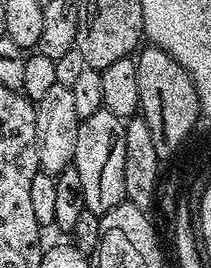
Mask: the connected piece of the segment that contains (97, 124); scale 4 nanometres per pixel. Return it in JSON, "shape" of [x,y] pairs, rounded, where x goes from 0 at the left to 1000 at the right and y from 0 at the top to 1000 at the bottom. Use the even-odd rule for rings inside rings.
{"shape":[[[493,407],[431,422],[374,466],[374,511],[355,526],[355,586],[336,619],[374,631],[374,679],[393,687],[403,784],[464,810],[502,802],[569,757],[597,754],[583,690],[583,601],[592,597],[592,463],[545,422]]]}

